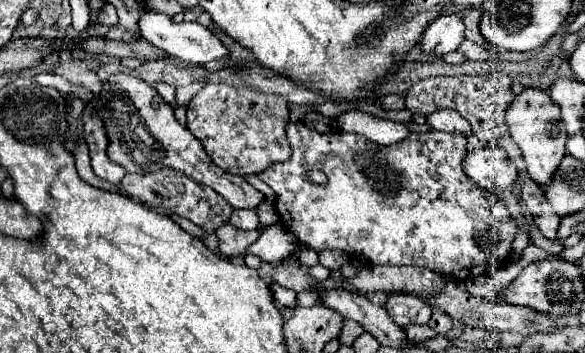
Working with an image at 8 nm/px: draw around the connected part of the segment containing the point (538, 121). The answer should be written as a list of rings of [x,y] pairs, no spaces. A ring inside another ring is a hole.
[[[525,87],[519,95],[515,95],[513,103],[507,107],[505,121],[511,133],[511,139],[519,145],[523,151],[523,161],[527,163],[527,171],[535,183],[545,183],[549,177],[553,177],[553,169],[561,163],[561,157],[567,153],[565,151],[565,125],[561,121],[559,107],[551,101],[547,91],[535,89],[535,87]]]

